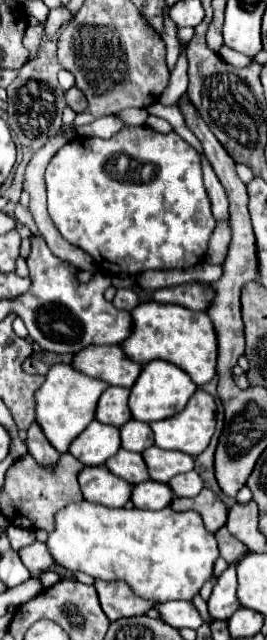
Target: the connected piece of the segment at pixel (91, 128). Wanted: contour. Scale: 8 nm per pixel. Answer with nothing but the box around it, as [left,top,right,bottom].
[77,116,123,138]

